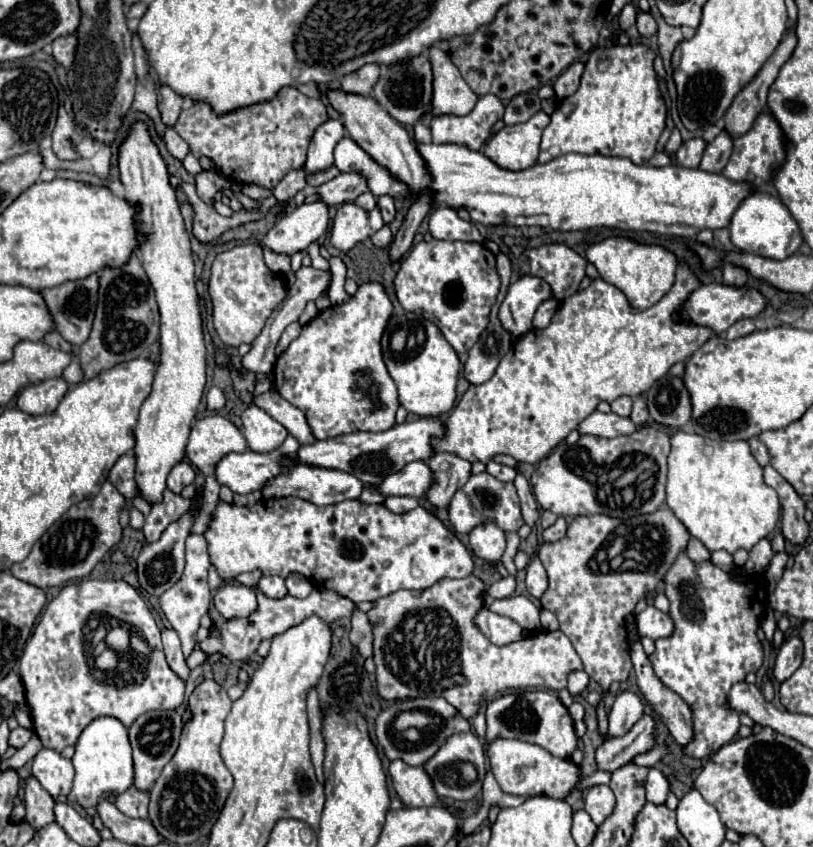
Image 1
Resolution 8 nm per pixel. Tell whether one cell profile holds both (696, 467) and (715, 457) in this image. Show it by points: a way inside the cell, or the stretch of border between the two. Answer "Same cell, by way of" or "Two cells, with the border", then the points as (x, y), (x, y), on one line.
Same cell, by way of (709, 473)

